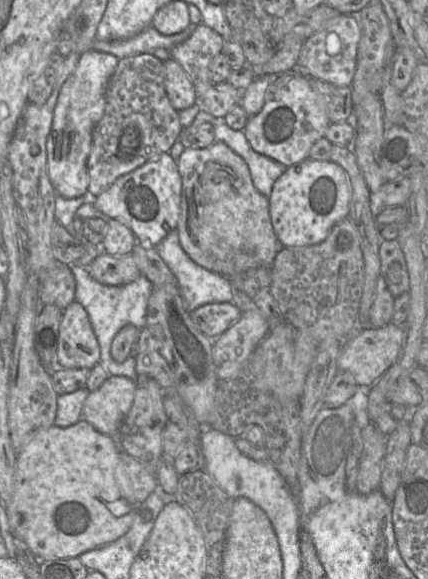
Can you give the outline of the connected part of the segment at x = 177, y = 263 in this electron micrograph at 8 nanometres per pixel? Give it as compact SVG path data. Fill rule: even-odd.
M177 230L170 232L156 246L156 251L177 279L177 285L188 311L205 304L232 302L231 283L228 277L208 271L193 262L180 245Z

